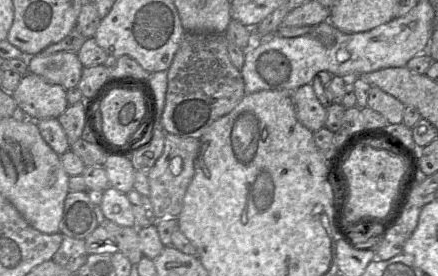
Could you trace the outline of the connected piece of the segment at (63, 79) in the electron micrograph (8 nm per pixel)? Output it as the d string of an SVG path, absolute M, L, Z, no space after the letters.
M68 51L35 55L28 62L29 73L39 75L51 83L59 84L66 90L78 85L83 68L77 54Z

